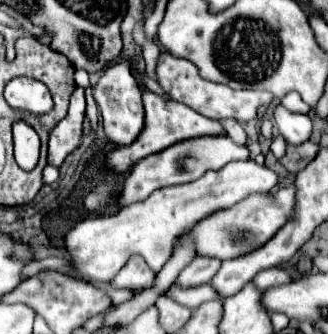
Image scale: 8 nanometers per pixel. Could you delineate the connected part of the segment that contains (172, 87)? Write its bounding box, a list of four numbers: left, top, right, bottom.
[157,53,273,119]

